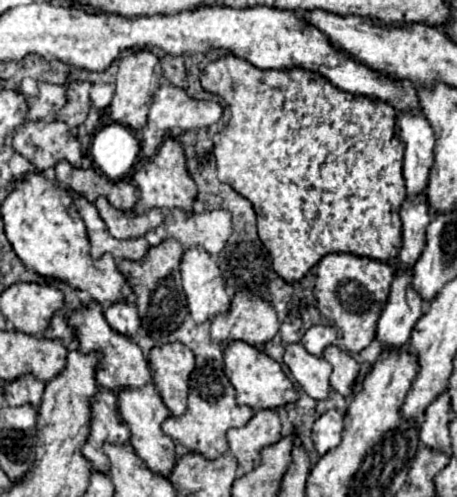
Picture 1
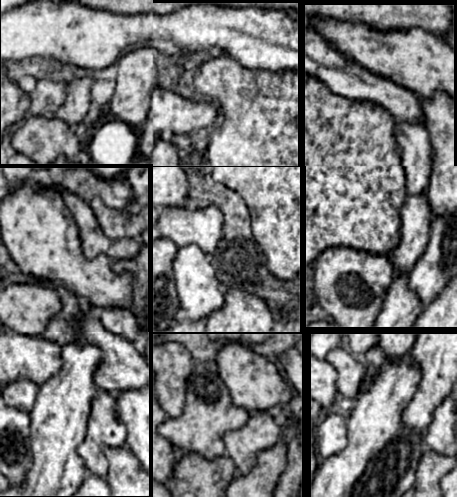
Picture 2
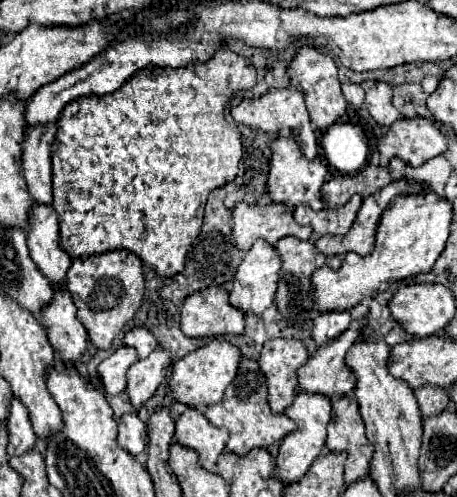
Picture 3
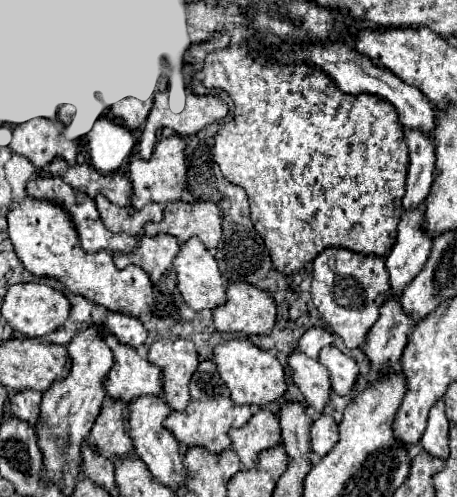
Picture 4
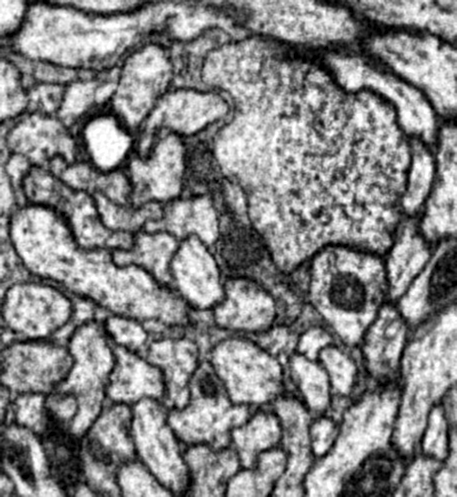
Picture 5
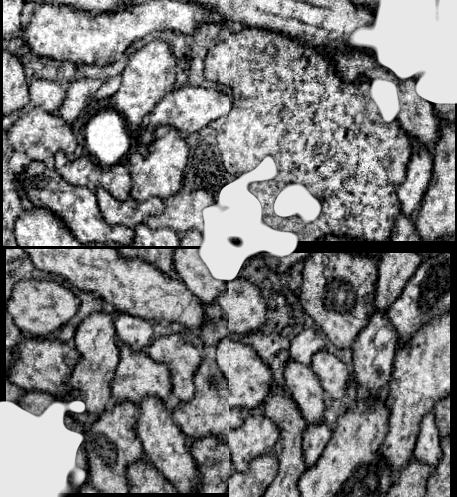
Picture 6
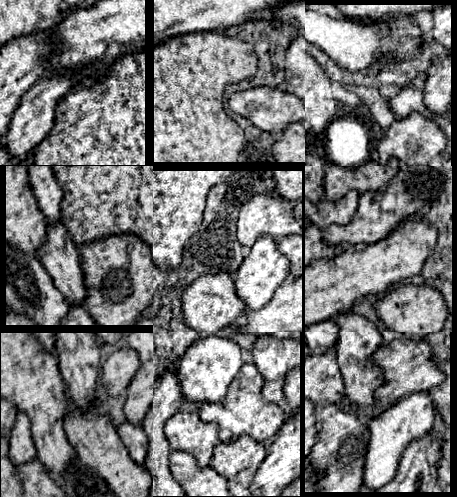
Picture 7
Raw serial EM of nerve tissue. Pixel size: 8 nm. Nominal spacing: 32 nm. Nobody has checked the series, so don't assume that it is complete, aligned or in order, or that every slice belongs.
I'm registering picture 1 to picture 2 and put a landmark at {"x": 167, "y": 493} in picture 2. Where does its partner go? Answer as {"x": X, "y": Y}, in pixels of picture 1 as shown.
{"x": 171, "y": 490}

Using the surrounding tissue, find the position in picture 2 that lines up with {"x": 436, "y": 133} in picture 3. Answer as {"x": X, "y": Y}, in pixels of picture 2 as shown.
{"x": 20, "y": 130}

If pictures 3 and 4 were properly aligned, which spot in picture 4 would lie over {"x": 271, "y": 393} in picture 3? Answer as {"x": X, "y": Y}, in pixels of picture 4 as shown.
{"x": 185, "y": 393}

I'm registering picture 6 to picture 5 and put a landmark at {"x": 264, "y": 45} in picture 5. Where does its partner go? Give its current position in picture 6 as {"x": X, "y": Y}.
{"x": 262, "y": 37}

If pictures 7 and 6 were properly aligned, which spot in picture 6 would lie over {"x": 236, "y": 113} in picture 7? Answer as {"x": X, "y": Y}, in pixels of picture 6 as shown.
{"x": 225, "y": 114}

